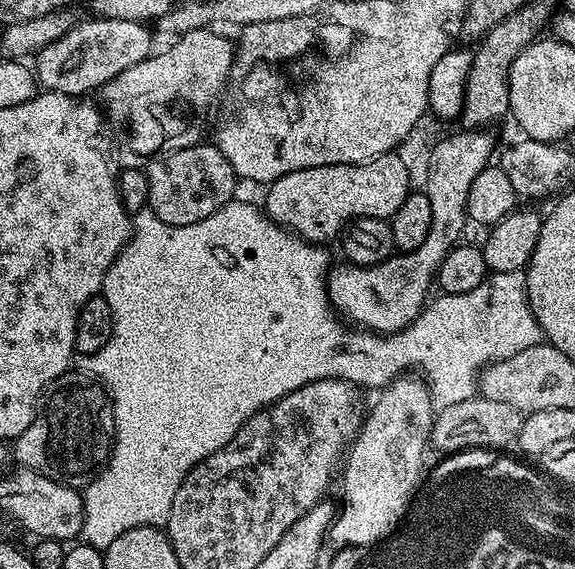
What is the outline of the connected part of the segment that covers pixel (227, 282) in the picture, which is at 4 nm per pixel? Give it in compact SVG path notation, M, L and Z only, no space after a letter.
M231 200L223 209L208 215L208 219L200 219L200 223L191 225L169 225L149 211L137 214L132 221L130 240L118 252L104 275L100 295L112 311L114 326L108 343L104 343L100 351L89 354L85 361L87 367L91 369L89 372L105 389L107 397L110 398L110 405L114 409L114 447L110 451L110 459L106 462L105 469L85 486L82 493L80 534L85 544L98 550L105 551L112 543L112 539L124 535L124 531L132 531L132 527L165 526L172 511L172 499L176 499L176 491L180 491L180 483L184 483L192 467L196 467L199 461L224 447L224 443L228 443L232 435L236 435L236 431L240 431L240 427L244 427L244 423L252 419L252 415L268 408L273 401L279 401L284 395L304 387L310 381L337 379L348 381L355 387L367 385L368 388L374 389L373 391L381 391L407 371L413 371L424 378L433 404L438 409L443 409L452 403L464 403L464 399L475 396L480 385L480 374L491 361L503 361L528 347L543 344L542 328L540 323L536 323L536 315L532 315L532 307L528 303L525 272L490 273L486 280L480 283L480 287L472 287L472 291L464 291L464 295L442 293L438 298L435 296L407 329L402 329L393 335L379 335L361 327L347 327L336 316L335 310L331 309L330 296L326 293L326 278L332 268L332 262L329 255L322 250L325 248L321 244L302 240L289 229L283 229L270 220L259 206L257 209L246 201L238 200Z

